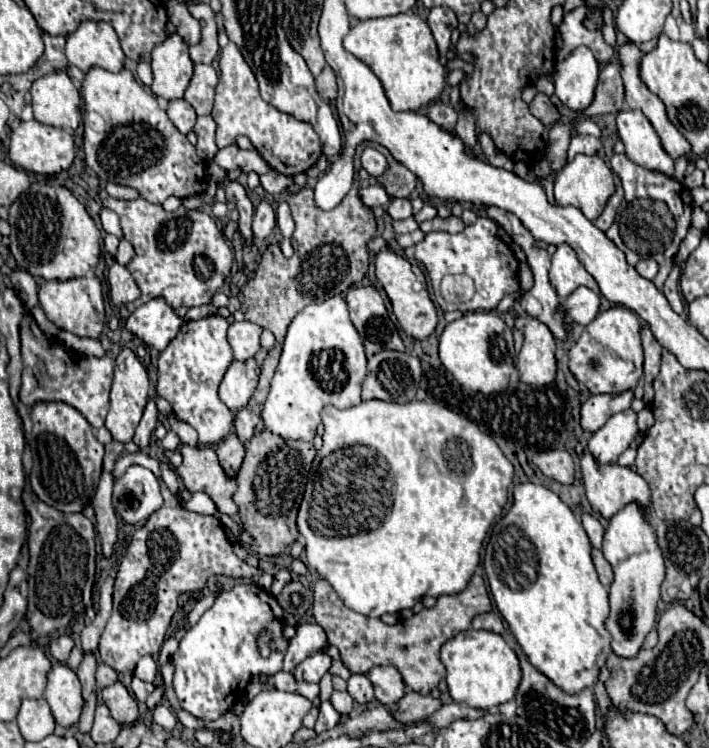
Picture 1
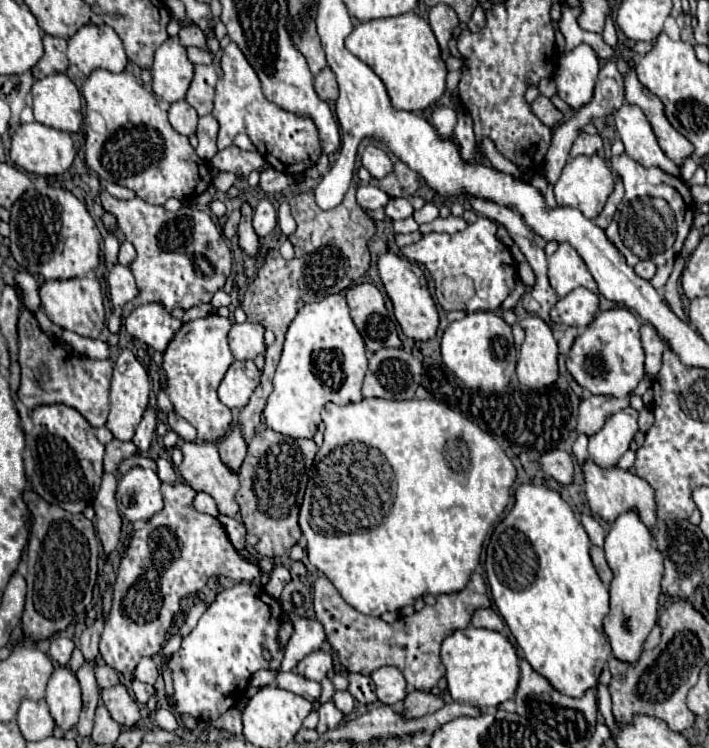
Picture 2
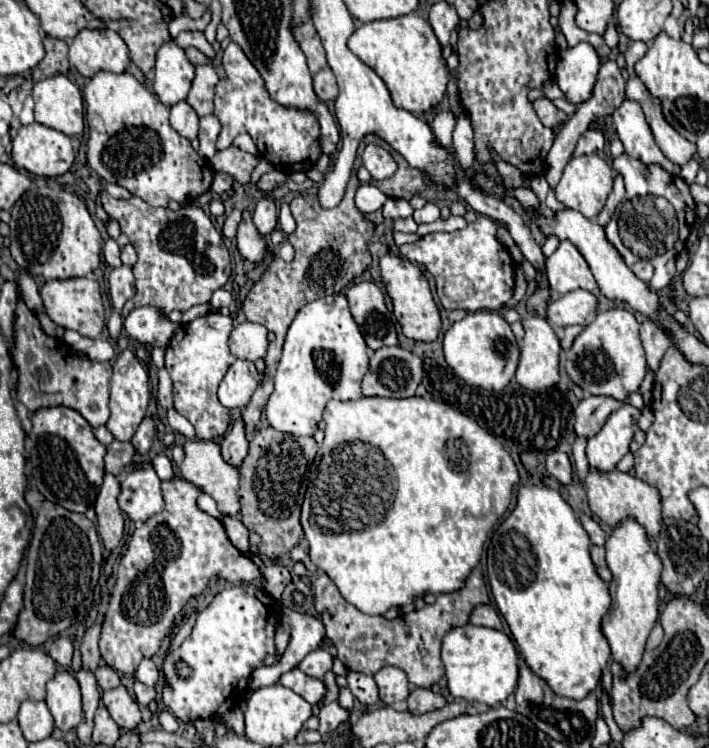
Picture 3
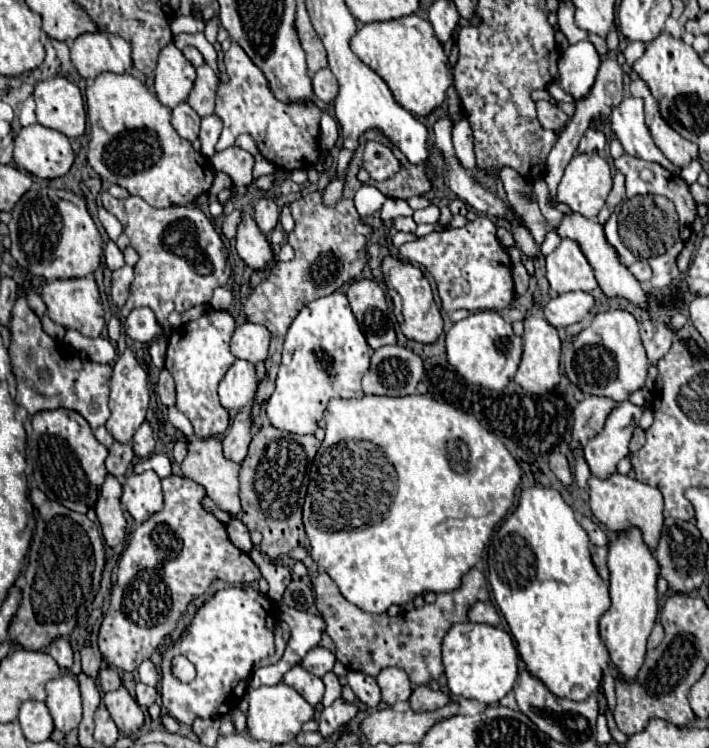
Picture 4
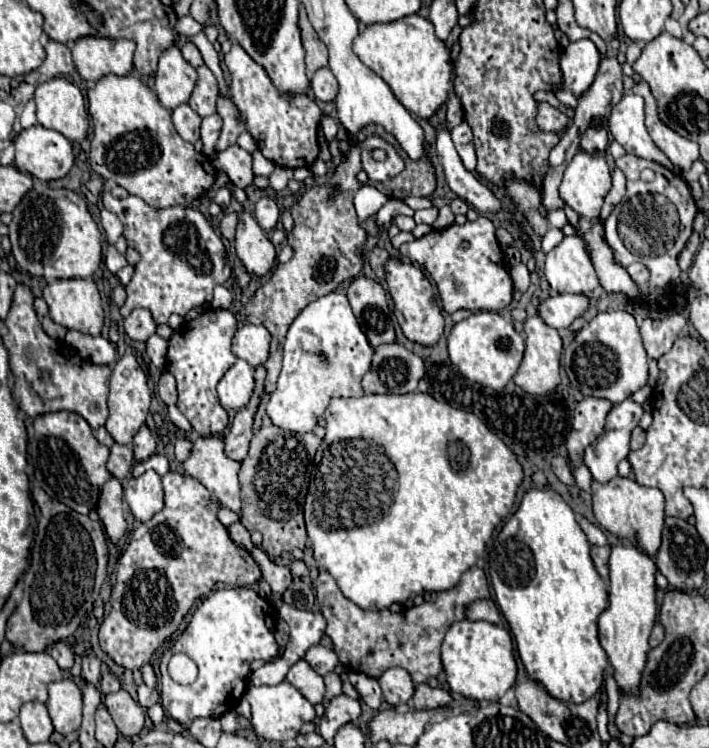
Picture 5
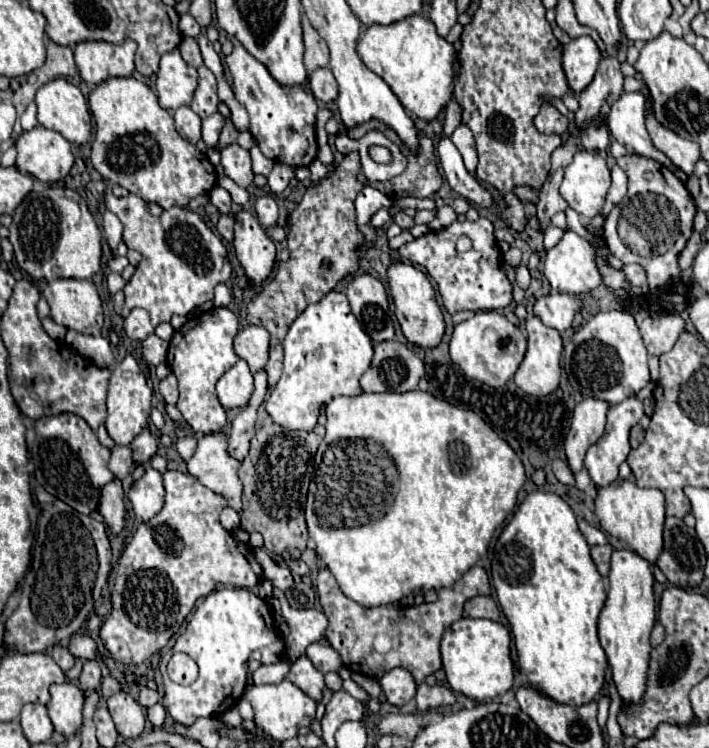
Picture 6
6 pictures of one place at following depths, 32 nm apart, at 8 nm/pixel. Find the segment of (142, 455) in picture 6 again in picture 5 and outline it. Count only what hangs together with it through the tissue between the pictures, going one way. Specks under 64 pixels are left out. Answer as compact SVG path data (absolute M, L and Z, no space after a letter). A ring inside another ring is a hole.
M142 426L140 432L134 436L132 450L134 450L136 460L148 460L156 452L156 440L152 432L148 430L148 426Z

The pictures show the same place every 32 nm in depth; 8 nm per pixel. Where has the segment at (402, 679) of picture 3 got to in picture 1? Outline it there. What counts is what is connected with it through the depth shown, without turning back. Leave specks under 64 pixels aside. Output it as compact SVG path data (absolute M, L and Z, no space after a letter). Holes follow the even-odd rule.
M376 666L368 672L368 678L374 684L376 700L380 700L386 706L396 704L406 690L406 684L402 682L402 674L398 674L394 666Z

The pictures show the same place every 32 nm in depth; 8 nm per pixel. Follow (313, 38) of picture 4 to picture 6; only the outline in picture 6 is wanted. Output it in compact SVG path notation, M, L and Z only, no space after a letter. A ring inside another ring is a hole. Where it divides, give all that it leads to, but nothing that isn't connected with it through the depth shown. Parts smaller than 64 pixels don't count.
M302 16L302 28L304 28L304 46L306 46L304 66L306 66L308 74L310 74L316 68L328 66L330 50L328 50L326 42L320 38L320 34L310 26L310 22L308 22L306 16Z

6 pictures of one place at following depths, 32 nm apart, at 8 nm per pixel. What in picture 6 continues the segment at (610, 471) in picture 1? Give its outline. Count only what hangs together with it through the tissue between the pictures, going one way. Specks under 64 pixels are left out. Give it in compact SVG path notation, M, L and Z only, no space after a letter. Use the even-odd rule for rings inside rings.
M616 480L608 488L598 488L596 516L602 528L624 540L636 554L642 554L652 566L656 566L658 554L662 554L662 528L664 528L664 494L656 488L638 488L630 480Z

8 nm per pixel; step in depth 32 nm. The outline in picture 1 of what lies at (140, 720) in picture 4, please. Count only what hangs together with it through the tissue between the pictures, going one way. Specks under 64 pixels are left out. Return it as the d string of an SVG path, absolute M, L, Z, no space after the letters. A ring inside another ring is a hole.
M116 682L108 688L104 688L102 700L108 706L112 718L122 726L132 726L140 718L136 700L130 696L130 692L126 690L126 686L122 682Z

